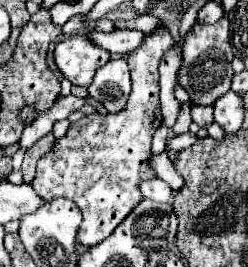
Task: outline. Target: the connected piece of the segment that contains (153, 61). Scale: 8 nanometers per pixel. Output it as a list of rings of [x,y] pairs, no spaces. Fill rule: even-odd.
[[[162,24],[146,36],[146,42],[142,42],[138,50],[124,54],[124,60],[132,72],[132,92],[126,108],[118,114],[96,112],[84,116],[70,126],[68,134],[60,138],[48,154],[38,160],[36,176],[32,180],[34,190],[46,200],[66,196],[80,206],[84,222],[76,240],[84,246],[96,246],[108,238],[142,200],[138,190],[140,180],[156,176],[148,166],[148,156],[152,134],[162,124],[158,102],[158,64],[172,46],[174,40],[168,28]]]

